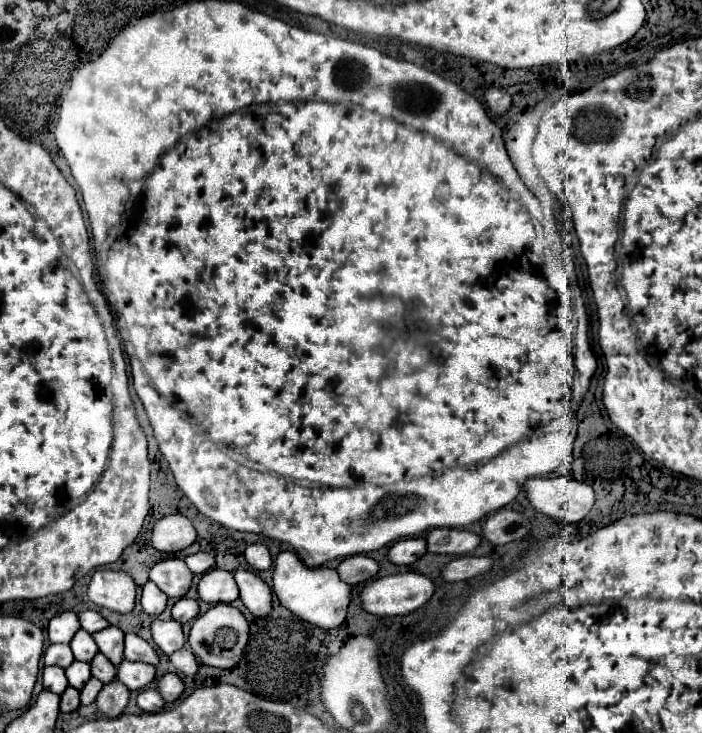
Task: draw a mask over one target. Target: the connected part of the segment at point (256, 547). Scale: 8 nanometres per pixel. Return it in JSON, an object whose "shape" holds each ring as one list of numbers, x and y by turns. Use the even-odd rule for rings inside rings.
{"shape":[[254,543,254,545,248,545,246,551,246,561,250,567,258,569,258,571,264,571,264,569,270,569,272,567,272,557,270,557,270,551,266,545,262,543]]}

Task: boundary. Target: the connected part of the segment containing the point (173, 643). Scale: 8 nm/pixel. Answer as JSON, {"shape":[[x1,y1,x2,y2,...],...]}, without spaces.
{"shape":[[152,619,150,623,150,631,152,631,152,639,154,643,166,653,174,653,184,645,184,635,182,635,182,625,174,619,170,621,160,621,160,619]]}

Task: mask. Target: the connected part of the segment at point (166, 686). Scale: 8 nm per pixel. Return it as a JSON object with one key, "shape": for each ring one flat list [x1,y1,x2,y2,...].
{"shape":[[166,673,158,679,158,691,166,703,174,703,182,695,184,683,176,673]]}

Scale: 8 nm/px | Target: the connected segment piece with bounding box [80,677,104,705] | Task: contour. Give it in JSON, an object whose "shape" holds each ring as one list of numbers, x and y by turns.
{"shape":[[92,677,92,679,84,685,84,689,80,691,80,695,82,695,82,705,90,705,90,703,94,703,102,687,104,687,104,685,102,685,98,679]]}

